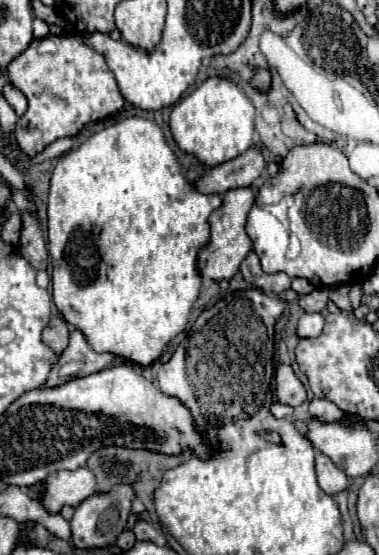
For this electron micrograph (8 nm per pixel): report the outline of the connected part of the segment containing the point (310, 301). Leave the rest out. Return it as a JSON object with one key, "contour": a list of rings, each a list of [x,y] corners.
{"contour":[[[315,287],[311,293],[301,295],[300,307],[309,313],[321,312],[329,303],[329,289],[327,287]]]}

